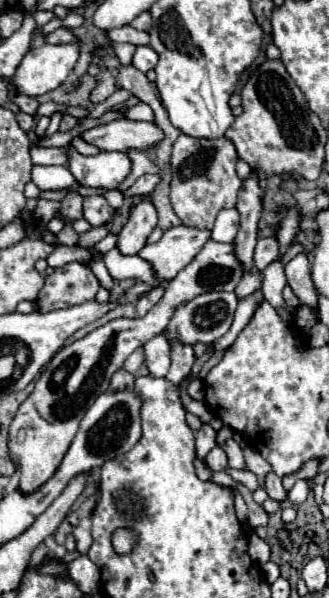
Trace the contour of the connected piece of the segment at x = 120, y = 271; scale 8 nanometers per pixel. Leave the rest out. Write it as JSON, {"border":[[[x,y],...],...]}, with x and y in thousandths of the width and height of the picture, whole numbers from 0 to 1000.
{"border":[[[359,413],[322,420],[310,426],[340,467],[371,470],[371,467],[413,467],[413,470],[438,470],[450,477],[474,477],[474,473],[505,473],[486,463],[468,463],[468,446],[456,443],[456,436],[432,433],[426,426],[377,426],[365,423]]]}

